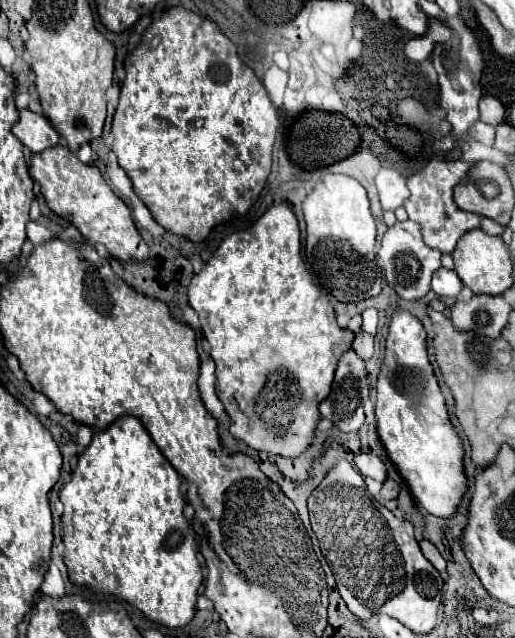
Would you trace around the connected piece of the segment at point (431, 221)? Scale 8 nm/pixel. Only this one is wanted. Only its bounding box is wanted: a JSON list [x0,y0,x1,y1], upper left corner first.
[404,151,482,253]

